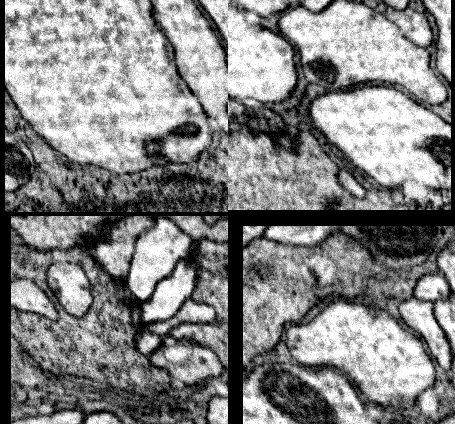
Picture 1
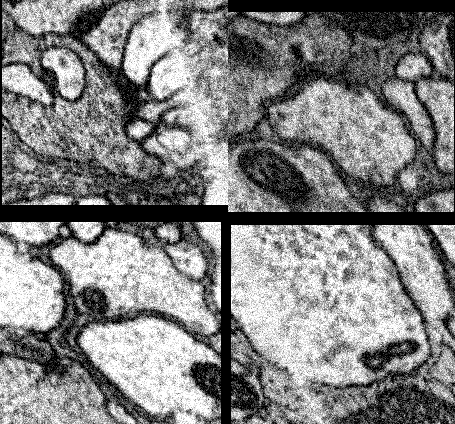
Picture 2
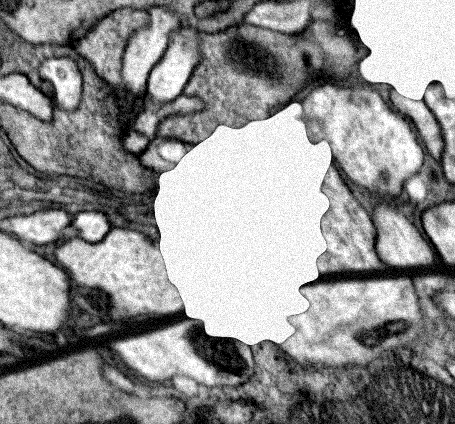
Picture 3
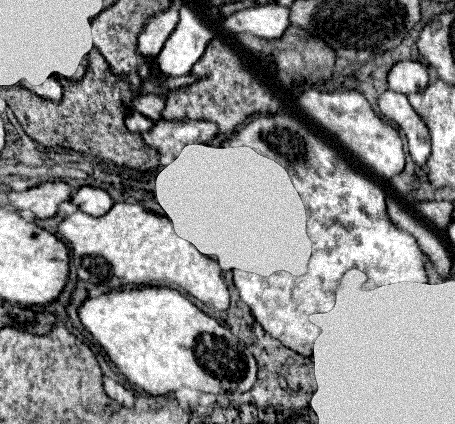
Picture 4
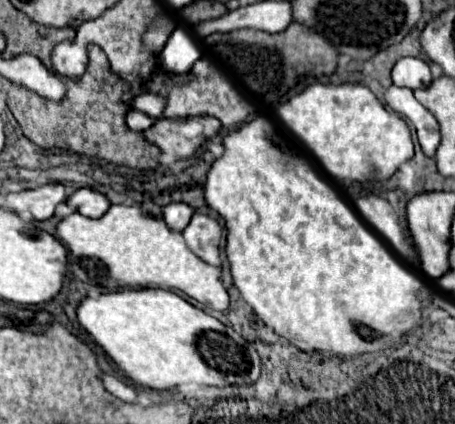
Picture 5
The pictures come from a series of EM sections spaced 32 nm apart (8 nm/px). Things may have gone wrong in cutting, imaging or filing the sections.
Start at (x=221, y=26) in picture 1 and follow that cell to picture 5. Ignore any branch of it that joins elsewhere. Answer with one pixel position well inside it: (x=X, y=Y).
(x=430, y=217)

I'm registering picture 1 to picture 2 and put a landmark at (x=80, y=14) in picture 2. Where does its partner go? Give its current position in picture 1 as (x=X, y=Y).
(x=87, y=229)

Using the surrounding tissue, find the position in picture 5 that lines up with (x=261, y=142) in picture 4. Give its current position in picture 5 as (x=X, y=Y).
(x=263, y=141)

